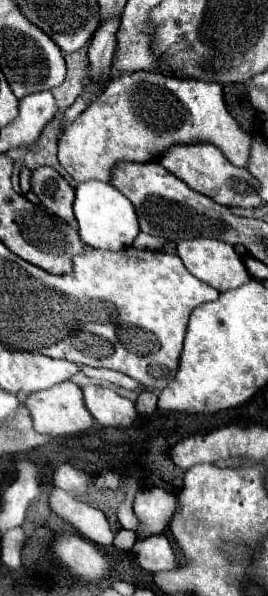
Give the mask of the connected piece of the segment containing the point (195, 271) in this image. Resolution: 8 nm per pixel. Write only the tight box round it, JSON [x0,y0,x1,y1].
[177,238,252,292]

